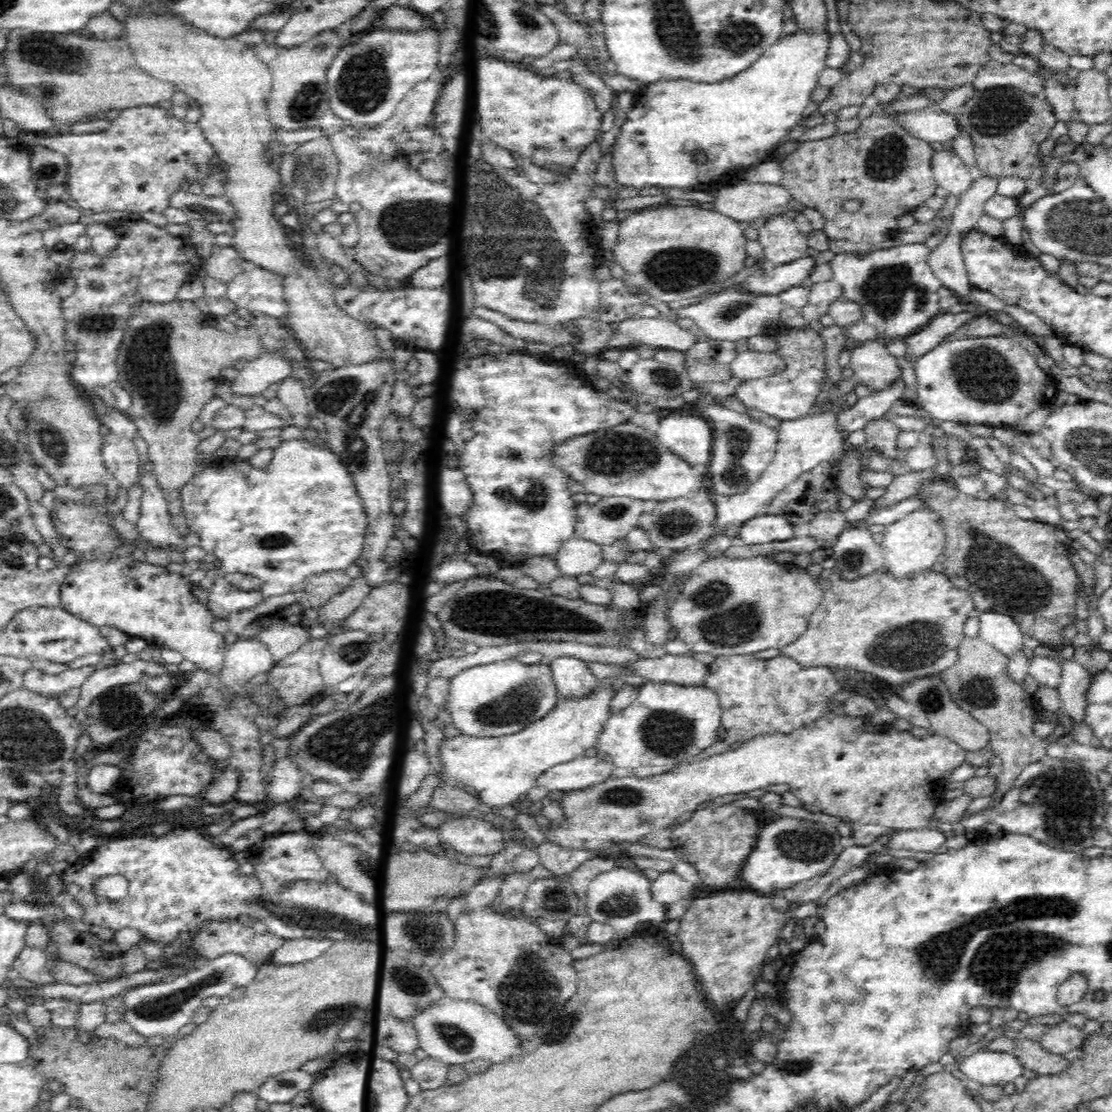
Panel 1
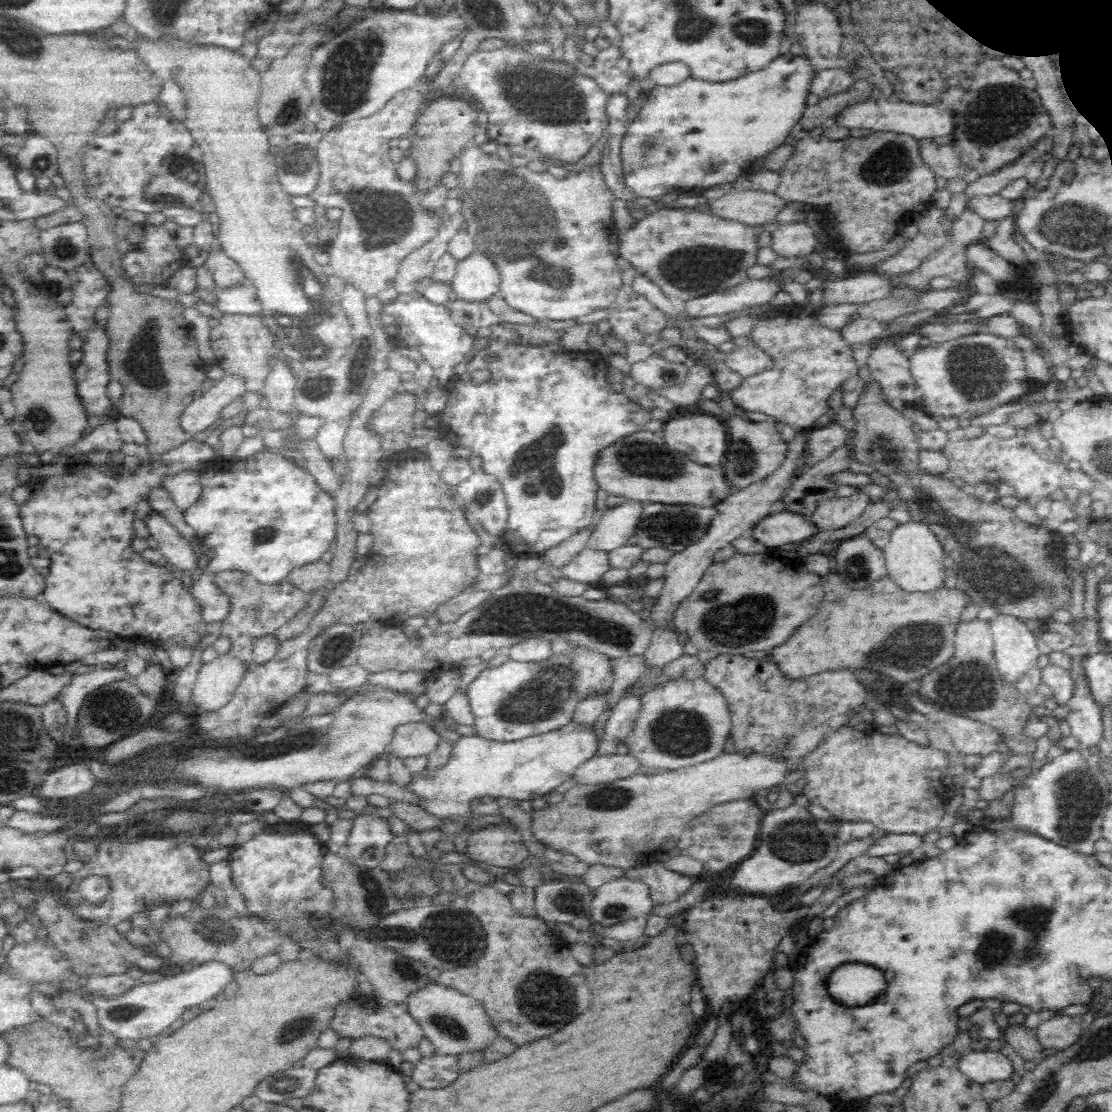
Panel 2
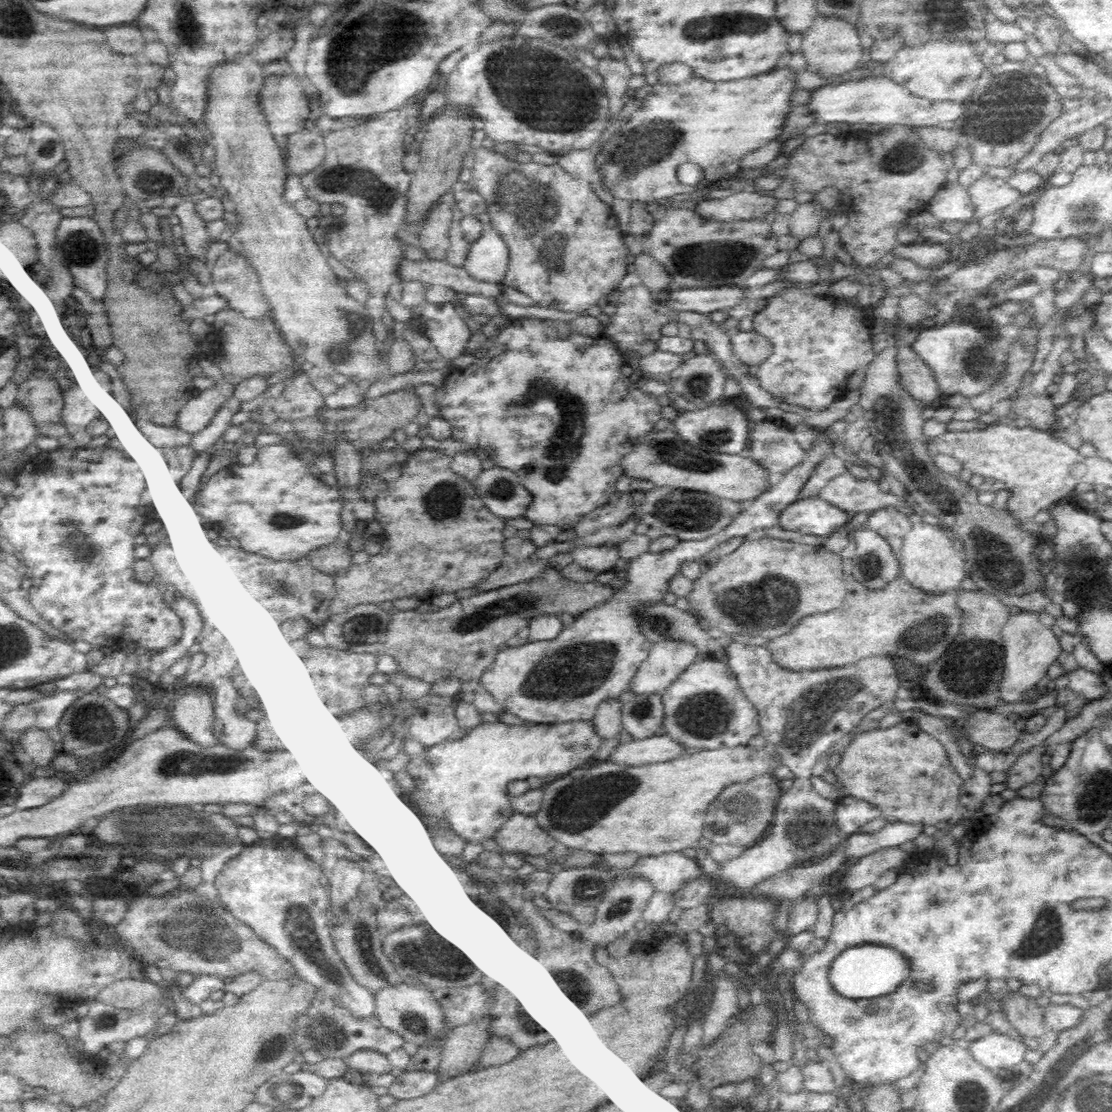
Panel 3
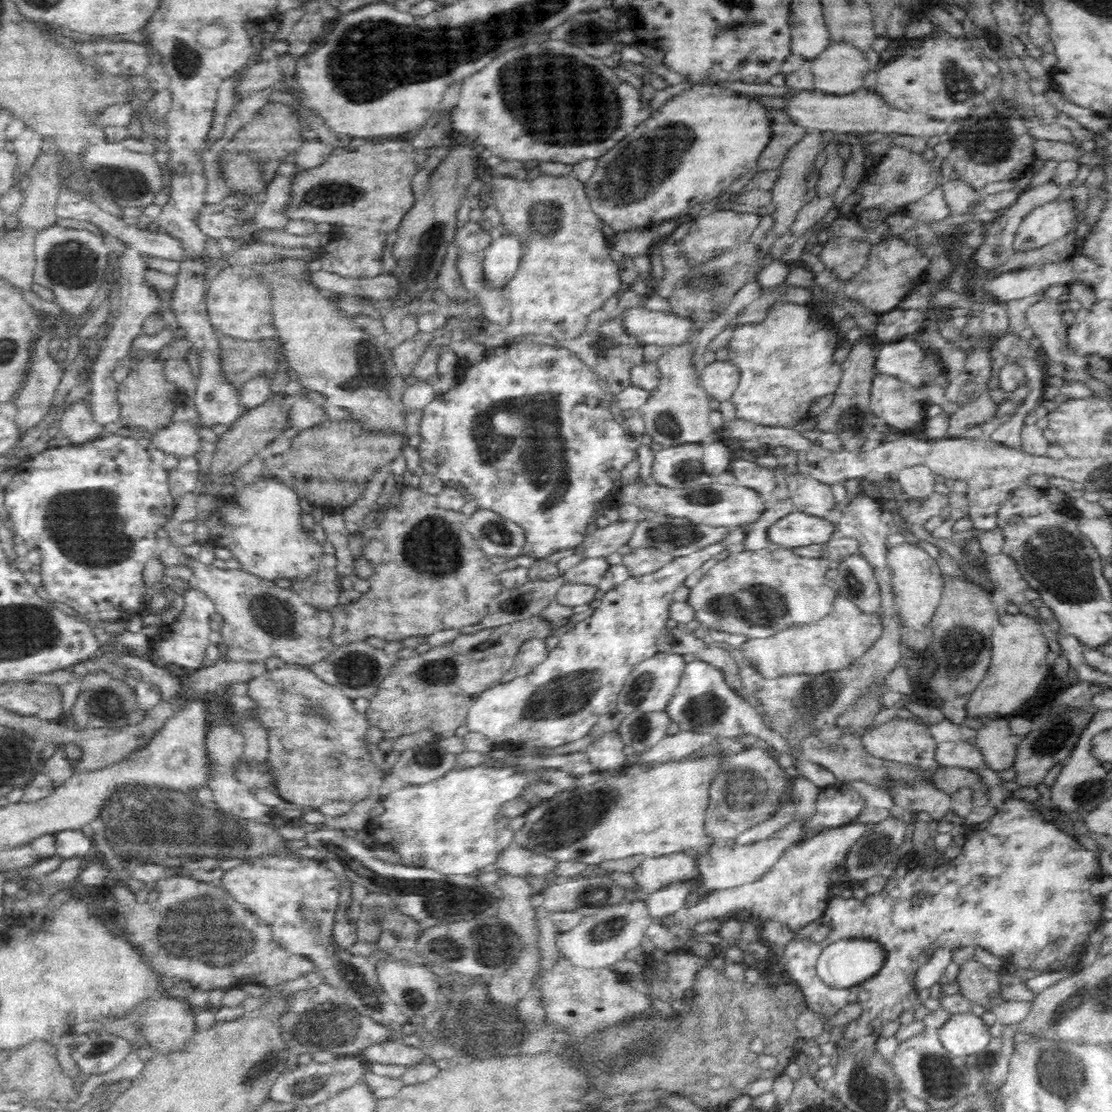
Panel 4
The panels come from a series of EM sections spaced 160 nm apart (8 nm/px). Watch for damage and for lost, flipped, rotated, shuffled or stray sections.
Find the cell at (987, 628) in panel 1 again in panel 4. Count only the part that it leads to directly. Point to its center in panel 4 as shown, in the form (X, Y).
(1019, 665)

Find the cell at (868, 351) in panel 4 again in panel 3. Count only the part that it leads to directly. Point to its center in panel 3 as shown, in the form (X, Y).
(999, 550)

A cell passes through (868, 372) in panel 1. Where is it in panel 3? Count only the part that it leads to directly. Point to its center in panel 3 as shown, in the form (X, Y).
(918, 379)

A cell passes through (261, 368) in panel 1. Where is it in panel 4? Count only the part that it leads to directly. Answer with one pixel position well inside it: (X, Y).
(181, 440)

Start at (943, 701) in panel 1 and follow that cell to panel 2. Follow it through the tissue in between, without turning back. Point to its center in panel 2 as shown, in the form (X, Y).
(972, 739)

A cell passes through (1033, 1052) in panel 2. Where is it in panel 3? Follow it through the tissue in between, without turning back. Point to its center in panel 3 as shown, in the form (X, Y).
(1023, 1013)

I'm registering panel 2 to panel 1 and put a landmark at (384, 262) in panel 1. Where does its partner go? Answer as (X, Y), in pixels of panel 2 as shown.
(364, 260)

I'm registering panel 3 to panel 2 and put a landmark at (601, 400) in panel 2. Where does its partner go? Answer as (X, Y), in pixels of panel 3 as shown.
(614, 390)

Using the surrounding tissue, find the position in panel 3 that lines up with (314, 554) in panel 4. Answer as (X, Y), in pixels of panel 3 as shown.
(325, 521)

